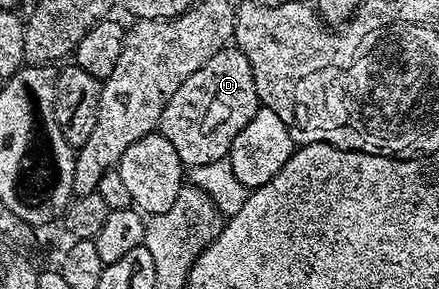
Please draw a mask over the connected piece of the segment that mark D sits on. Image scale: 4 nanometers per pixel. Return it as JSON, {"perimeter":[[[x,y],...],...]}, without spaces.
{"perimeter":[[[225,48],[174,92],[162,112],[158,132],[174,144],[174,152],[178,152],[185,167],[212,165],[227,159],[234,138],[254,120],[260,107],[250,60],[238,49]]]}

